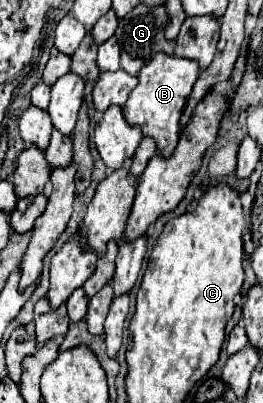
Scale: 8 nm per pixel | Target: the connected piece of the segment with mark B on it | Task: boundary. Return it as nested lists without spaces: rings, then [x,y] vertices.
[[[157,53],[141,71],[139,71],[139,85],[133,89],[133,95],[129,95],[129,101],[123,107],[125,119],[131,125],[141,125],[143,137],[141,145],[137,147],[135,155],[133,155],[133,165],[131,165],[131,173],[133,175],[141,175],[147,167],[147,161],[159,151],[163,157],[169,157],[173,153],[173,149],[179,143],[179,121],[185,109],[185,103],[191,95],[191,89],[199,77],[201,69],[199,63],[193,59],[183,59],[183,57],[175,57],[175,55],[167,55],[167,53]]]

